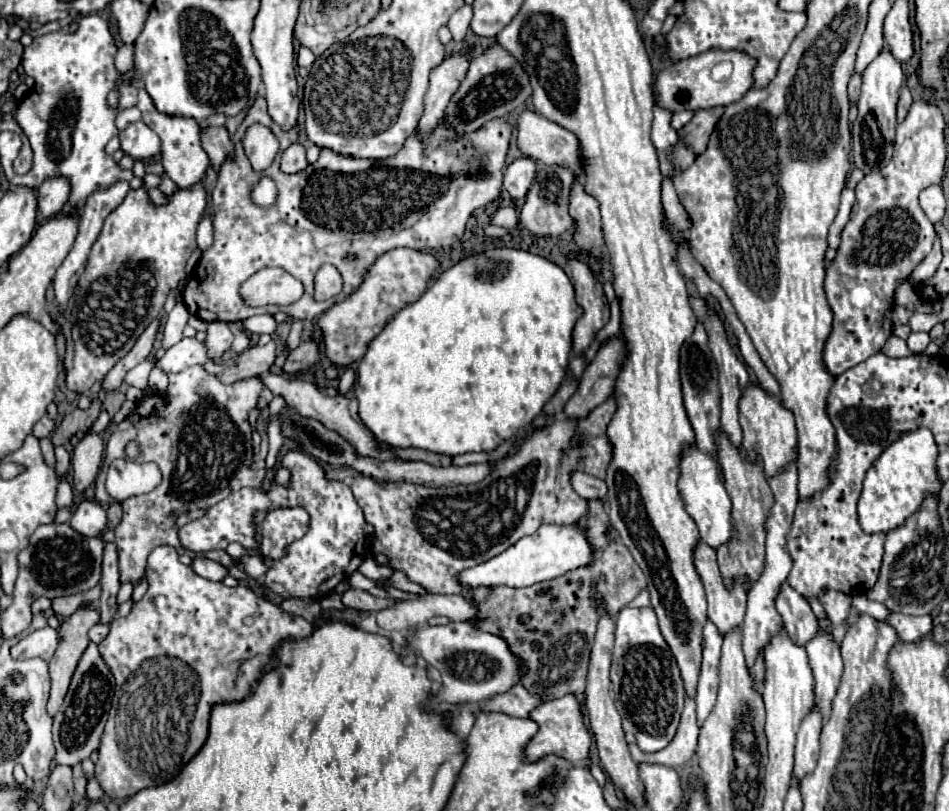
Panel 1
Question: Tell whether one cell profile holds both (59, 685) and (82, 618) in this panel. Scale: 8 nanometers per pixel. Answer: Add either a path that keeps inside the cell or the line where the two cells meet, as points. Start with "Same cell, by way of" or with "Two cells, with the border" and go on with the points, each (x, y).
Same cell, by way of (66, 650)

